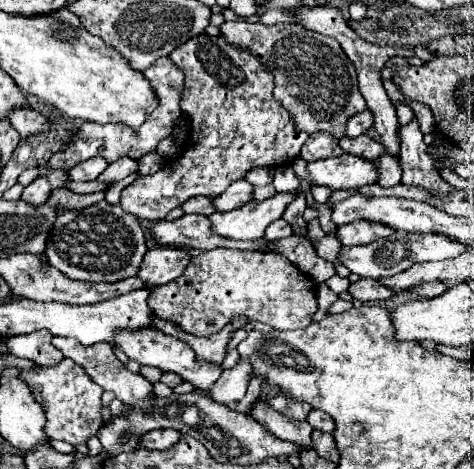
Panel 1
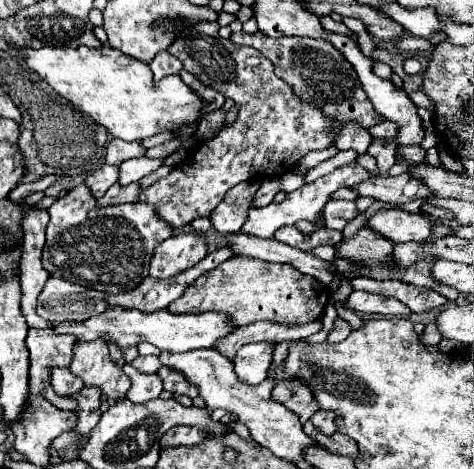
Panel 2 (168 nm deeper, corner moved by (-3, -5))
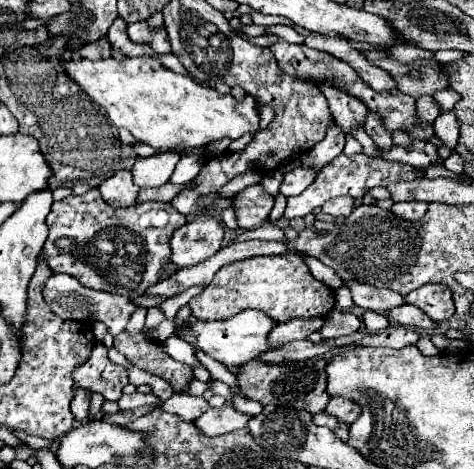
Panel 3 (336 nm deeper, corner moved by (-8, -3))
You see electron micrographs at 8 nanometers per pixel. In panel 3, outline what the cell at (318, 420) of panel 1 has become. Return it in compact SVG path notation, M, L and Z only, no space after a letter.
M332 397L326 407L326 413L338 417L346 425L352 425L360 417L360 407L358 407L358 403L350 403L350 399Z

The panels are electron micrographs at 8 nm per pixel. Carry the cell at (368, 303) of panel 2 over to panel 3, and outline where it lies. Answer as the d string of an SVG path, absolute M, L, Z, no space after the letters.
M404 305L404 307L396 307L392 311L388 311L388 317L394 319L400 325L406 327L414 327L414 329L436 329L438 323L432 321L428 315L424 315L424 311L420 311L414 305Z

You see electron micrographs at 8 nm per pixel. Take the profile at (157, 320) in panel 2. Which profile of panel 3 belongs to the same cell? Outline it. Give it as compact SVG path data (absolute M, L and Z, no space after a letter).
M248 309L248 311L238 313L232 319L224 319L224 321L192 321L188 329L178 331L178 333L182 333L192 347L202 349L204 353L208 353L212 359L220 361L222 365L240 367L270 349L268 333L274 327L276 327L276 321L272 317L264 315L262 311Z

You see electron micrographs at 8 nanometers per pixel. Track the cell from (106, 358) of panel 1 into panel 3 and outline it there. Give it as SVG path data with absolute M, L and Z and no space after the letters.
M100 343L94 347L90 359L74 371L72 379L78 387L84 387L84 391L100 393L108 401L118 401L122 387L128 385L126 369L112 363L108 359L108 349Z

